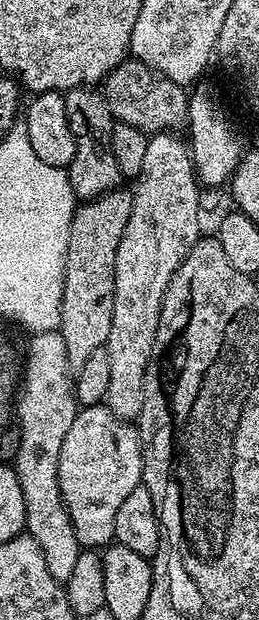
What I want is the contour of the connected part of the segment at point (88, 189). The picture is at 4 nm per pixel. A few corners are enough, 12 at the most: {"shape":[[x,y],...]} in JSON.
{"shape":[[96,87],[64,93],[75,158],[67,169],[78,201],[123,180],[111,130],[115,121]]}

